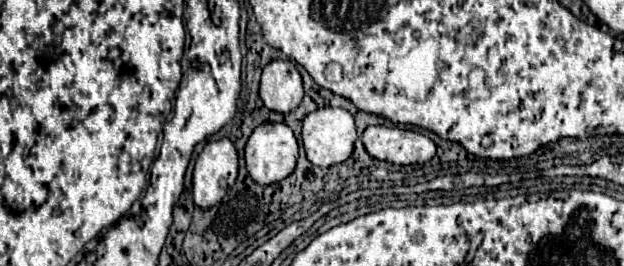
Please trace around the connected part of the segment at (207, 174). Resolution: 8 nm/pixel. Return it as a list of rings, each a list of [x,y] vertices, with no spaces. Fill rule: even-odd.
[[[229,138],[205,144],[193,170],[193,200],[199,208],[217,204],[237,178],[237,150]]]

